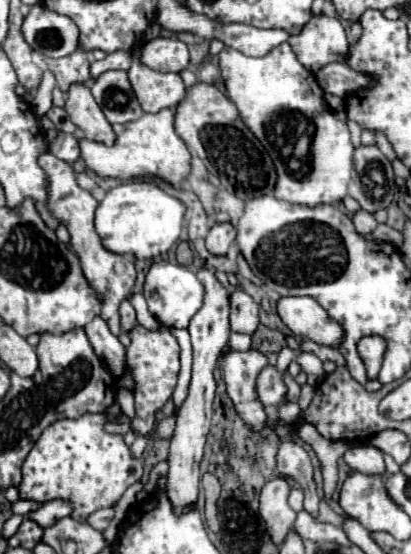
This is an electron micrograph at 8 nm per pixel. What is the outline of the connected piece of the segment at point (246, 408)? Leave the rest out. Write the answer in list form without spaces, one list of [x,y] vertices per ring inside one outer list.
[[[231,351],[223,359],[219,359],[219,367],[227,385],[227,395],[231,397],[239,417],[253,431],[261,431],[267,423],[265,407],[259,401],[255,389],[255,379],[265,365],[267,357],[259,351]]]

